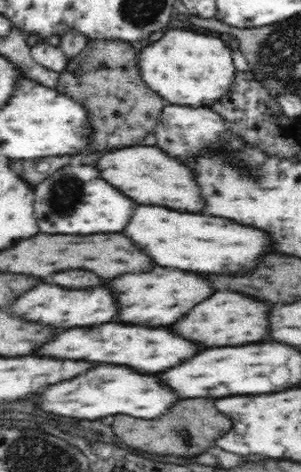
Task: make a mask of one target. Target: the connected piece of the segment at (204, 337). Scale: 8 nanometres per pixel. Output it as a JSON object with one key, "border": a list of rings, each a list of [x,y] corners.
{"border":[[[238,292],[216,294],[204,304],[196,306],[188,318],[174,326],[174,332],[200,342],[204,346],[236,346],[236,344],[252,344],[266,340],[264,336],[264,308],[268,308],[262,300],[252,300],[250,296]]]}

